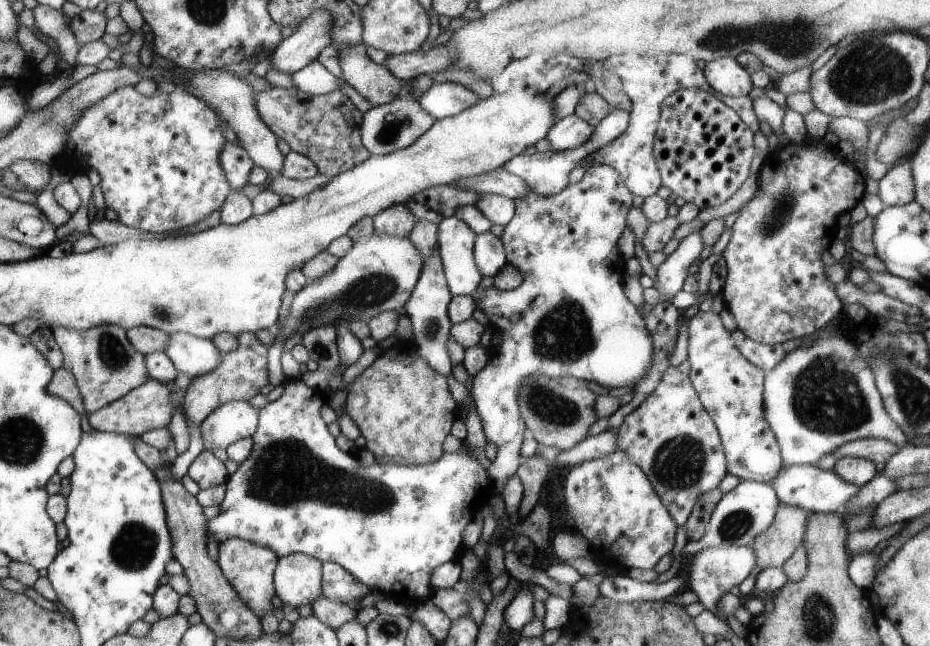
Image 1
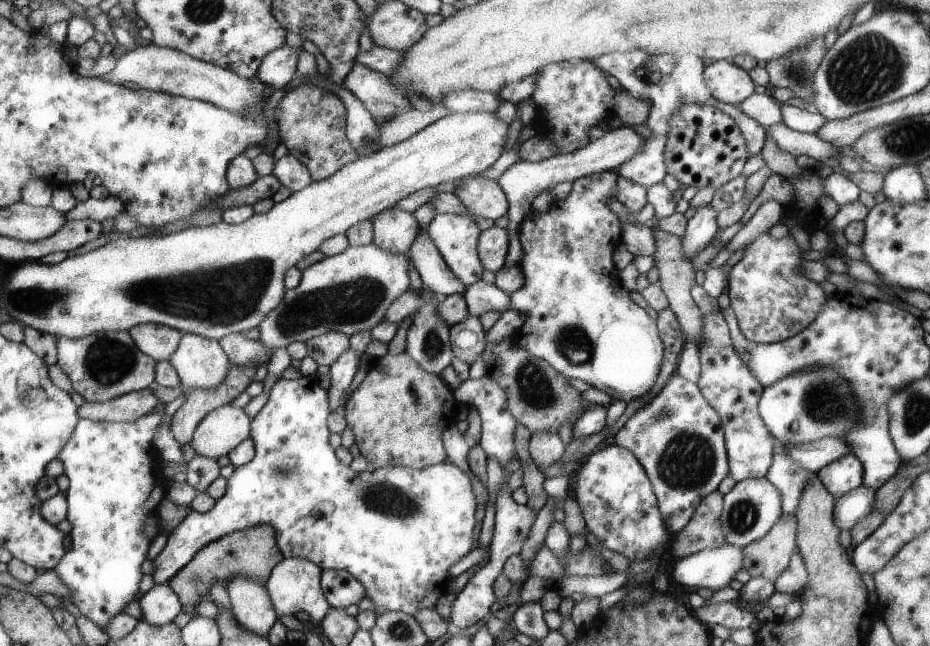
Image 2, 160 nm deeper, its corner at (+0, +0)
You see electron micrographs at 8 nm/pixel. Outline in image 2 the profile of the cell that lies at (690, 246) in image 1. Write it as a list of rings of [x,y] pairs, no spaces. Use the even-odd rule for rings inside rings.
[[[697,206],[691,211],[690,218],[686,220],[683,236],[679,238],[683,258],[692,260],[695,254],[705,248],[719,232],[715,224],[715,210],[709,206]]]

